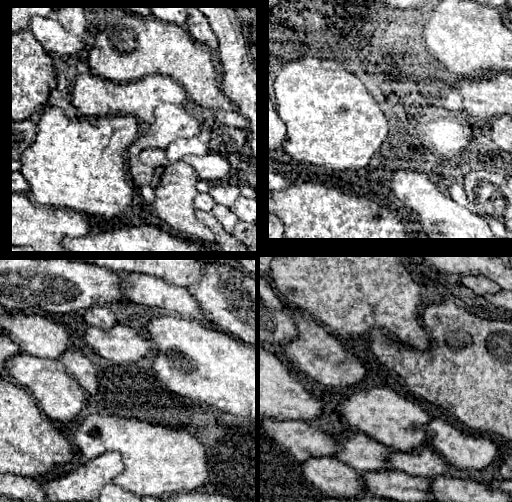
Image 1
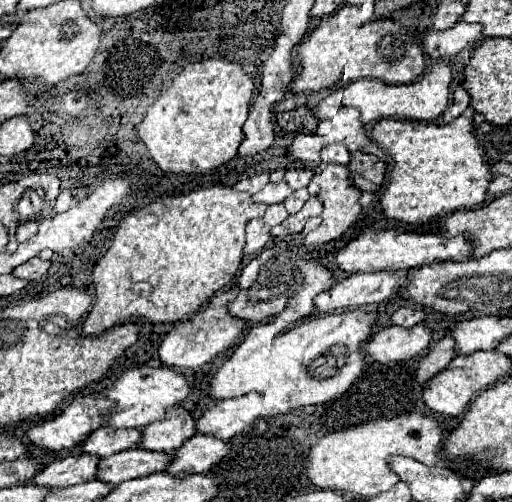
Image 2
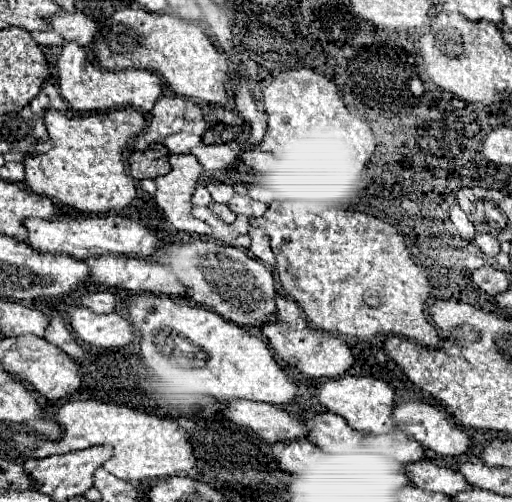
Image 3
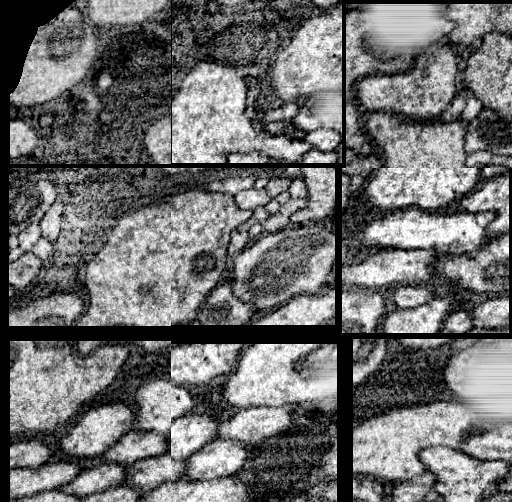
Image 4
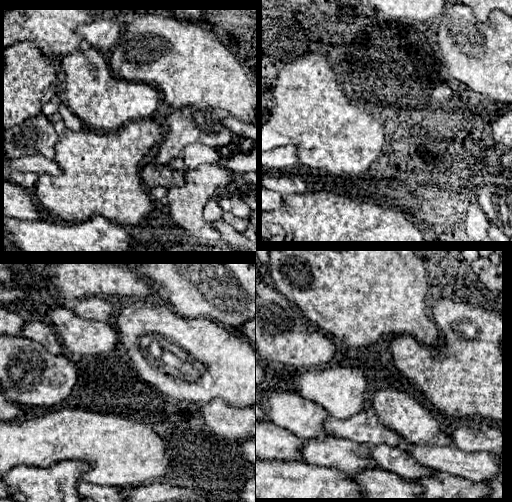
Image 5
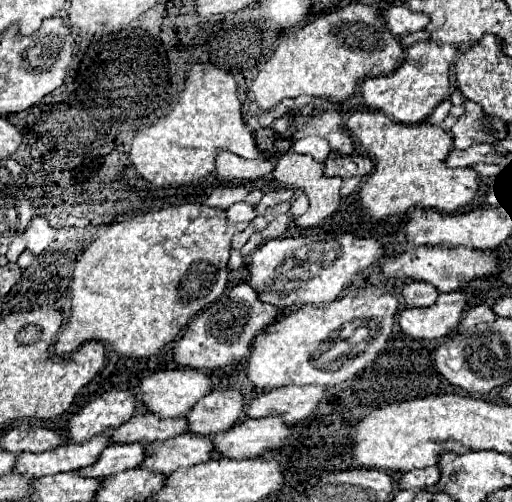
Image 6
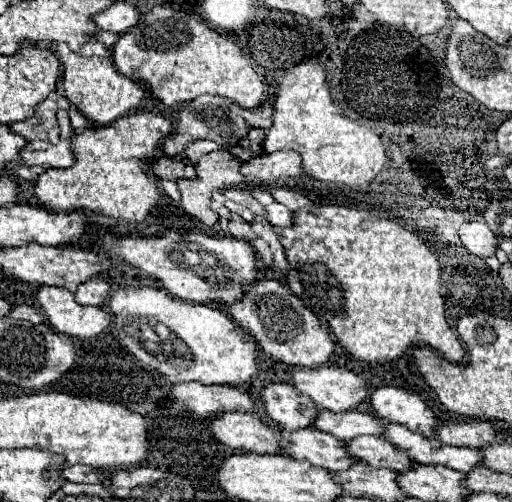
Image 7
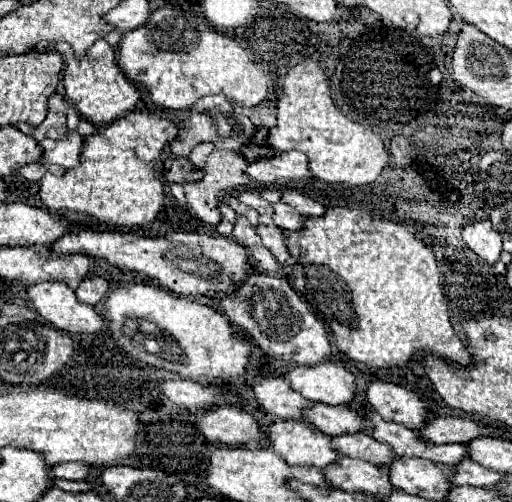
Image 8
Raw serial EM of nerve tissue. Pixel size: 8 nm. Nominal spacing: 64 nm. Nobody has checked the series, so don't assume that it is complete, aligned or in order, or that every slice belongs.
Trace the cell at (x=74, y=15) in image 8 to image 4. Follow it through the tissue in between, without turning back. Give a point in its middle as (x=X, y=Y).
(x=486, y=9)

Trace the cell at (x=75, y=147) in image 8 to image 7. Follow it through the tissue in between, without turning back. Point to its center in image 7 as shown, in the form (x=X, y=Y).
(x=60, y=156)

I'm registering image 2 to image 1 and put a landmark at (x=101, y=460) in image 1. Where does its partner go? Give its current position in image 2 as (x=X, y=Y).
(x=406, y=463)

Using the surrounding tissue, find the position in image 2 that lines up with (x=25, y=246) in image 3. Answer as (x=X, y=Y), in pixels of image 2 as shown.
(x=483, y=257)

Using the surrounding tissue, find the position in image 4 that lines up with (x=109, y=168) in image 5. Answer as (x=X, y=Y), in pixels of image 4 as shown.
(x=410, y=161)

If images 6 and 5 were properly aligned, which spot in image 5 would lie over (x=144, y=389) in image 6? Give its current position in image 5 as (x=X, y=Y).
(x=356, y=384)

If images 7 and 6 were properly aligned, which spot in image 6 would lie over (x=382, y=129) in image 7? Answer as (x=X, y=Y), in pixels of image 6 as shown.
(x=129, y=129)

